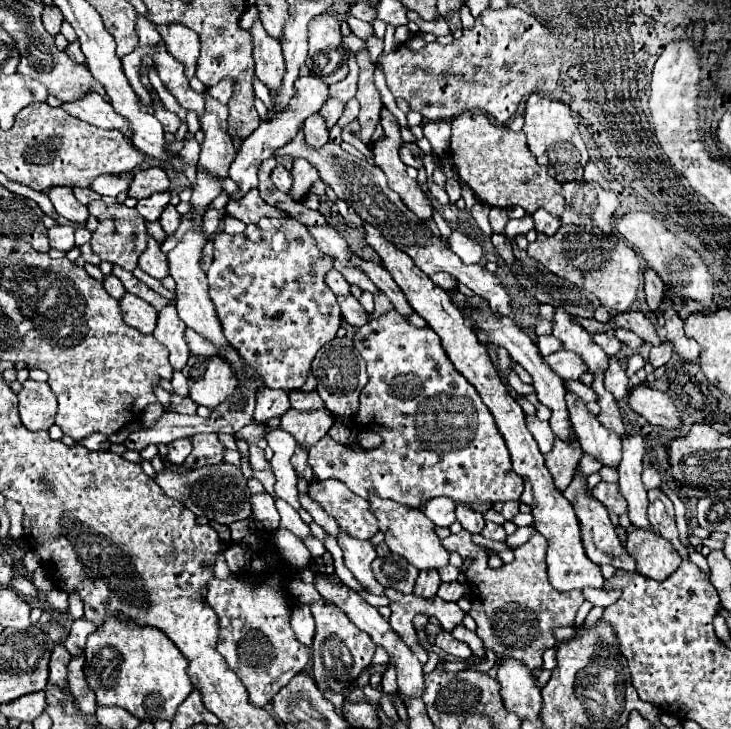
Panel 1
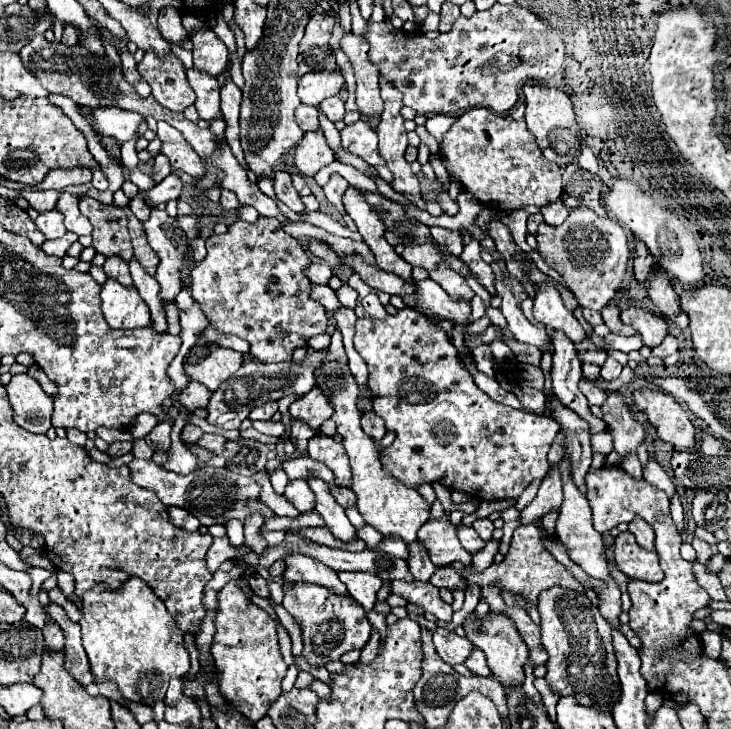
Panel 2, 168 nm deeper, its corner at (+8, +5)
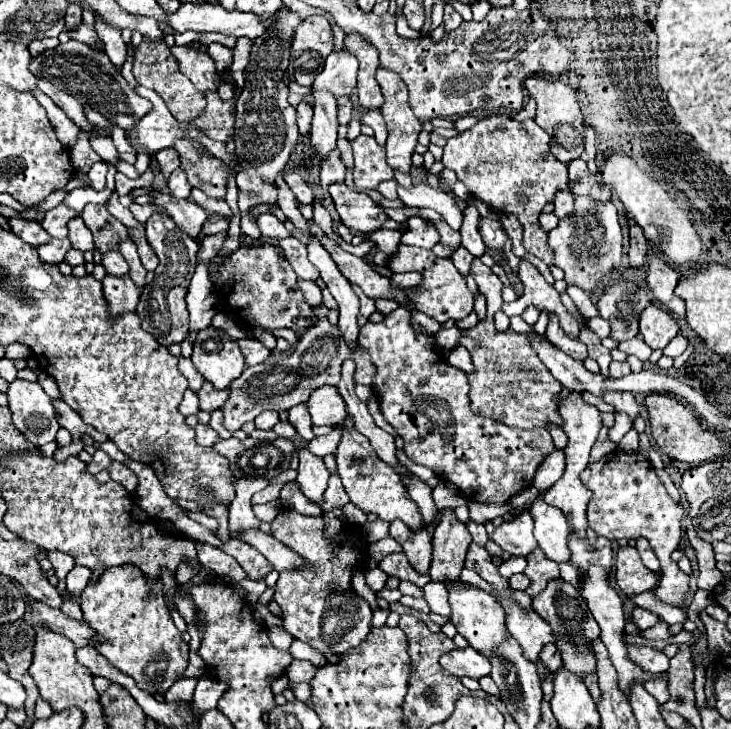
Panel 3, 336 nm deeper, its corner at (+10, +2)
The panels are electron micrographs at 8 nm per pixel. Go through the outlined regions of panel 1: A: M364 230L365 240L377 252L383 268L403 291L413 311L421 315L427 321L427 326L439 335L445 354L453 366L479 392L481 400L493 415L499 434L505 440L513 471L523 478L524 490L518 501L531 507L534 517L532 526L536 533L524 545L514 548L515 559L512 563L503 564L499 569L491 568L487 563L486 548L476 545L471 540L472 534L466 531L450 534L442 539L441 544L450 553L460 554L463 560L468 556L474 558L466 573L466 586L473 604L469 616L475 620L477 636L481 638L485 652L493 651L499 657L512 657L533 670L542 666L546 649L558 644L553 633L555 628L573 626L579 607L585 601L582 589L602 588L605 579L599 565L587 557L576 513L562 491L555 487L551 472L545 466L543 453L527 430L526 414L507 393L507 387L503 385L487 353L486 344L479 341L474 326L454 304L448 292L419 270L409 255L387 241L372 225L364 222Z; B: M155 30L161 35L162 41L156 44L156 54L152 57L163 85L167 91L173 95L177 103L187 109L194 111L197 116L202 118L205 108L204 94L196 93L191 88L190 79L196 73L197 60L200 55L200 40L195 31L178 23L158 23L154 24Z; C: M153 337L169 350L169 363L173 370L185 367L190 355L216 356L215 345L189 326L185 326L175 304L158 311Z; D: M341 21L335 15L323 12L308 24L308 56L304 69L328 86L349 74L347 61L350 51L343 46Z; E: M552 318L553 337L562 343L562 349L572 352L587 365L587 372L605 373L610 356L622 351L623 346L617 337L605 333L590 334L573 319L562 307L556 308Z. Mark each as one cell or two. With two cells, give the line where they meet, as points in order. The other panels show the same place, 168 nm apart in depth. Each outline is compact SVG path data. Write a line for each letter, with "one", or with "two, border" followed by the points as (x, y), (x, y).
A: two, border (536, 532), (545, 539), (547, 544), (545, 566), (548, 582), (560, 591), (581, 590)
B: two, border (162, 40), (166, 50), (180, 62), (184, 74), (189, 80)
C: two, border (186, 326), (183, 338), (191, 354)
D: one
E: two, border (591, 334), (591, 339), (609, 356)

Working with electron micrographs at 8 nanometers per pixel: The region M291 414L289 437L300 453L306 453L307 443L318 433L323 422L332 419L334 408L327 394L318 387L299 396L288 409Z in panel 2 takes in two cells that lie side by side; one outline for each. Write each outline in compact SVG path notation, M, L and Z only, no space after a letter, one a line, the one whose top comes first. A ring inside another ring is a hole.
M318 387L299 396L288 410L292 418L306 422L314 431L318 431L323 422L332 419L334 414L334 408L328 402L327 394L324 394L323 390Z
M292 417L290 423L289 437L291 438L291 442L295 445L295 449L298 452L305 454L308 447L307 443L318 431L312 430L311 426L307 425L306 422L296 420Z

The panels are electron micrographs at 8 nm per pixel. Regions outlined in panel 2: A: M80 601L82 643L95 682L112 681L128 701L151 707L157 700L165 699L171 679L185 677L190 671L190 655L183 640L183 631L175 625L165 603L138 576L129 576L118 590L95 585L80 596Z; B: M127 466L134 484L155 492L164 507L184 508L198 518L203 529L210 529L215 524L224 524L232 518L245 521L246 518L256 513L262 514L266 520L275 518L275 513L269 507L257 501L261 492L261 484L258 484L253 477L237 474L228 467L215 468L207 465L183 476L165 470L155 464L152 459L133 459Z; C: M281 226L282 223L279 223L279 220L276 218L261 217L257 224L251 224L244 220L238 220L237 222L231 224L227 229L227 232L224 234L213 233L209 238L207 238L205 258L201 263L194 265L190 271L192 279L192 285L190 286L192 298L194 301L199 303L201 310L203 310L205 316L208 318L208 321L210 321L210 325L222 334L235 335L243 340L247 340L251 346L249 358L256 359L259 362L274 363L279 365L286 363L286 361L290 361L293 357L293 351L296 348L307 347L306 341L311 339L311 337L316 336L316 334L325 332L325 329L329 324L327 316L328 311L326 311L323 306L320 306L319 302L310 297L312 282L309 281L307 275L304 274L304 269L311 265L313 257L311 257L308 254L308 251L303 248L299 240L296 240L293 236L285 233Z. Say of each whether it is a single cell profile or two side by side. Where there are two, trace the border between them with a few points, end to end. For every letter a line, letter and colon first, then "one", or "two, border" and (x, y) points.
A: one
B: one
C: one

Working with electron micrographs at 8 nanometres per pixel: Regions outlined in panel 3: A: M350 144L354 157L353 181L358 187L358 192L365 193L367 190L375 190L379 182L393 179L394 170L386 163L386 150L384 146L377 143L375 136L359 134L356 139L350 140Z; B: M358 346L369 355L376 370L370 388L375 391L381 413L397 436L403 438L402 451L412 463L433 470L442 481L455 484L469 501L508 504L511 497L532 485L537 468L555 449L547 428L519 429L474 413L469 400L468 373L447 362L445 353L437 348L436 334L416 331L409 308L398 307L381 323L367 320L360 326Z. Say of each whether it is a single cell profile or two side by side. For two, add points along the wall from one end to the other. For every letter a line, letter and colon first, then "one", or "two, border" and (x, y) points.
A: one
B: one

